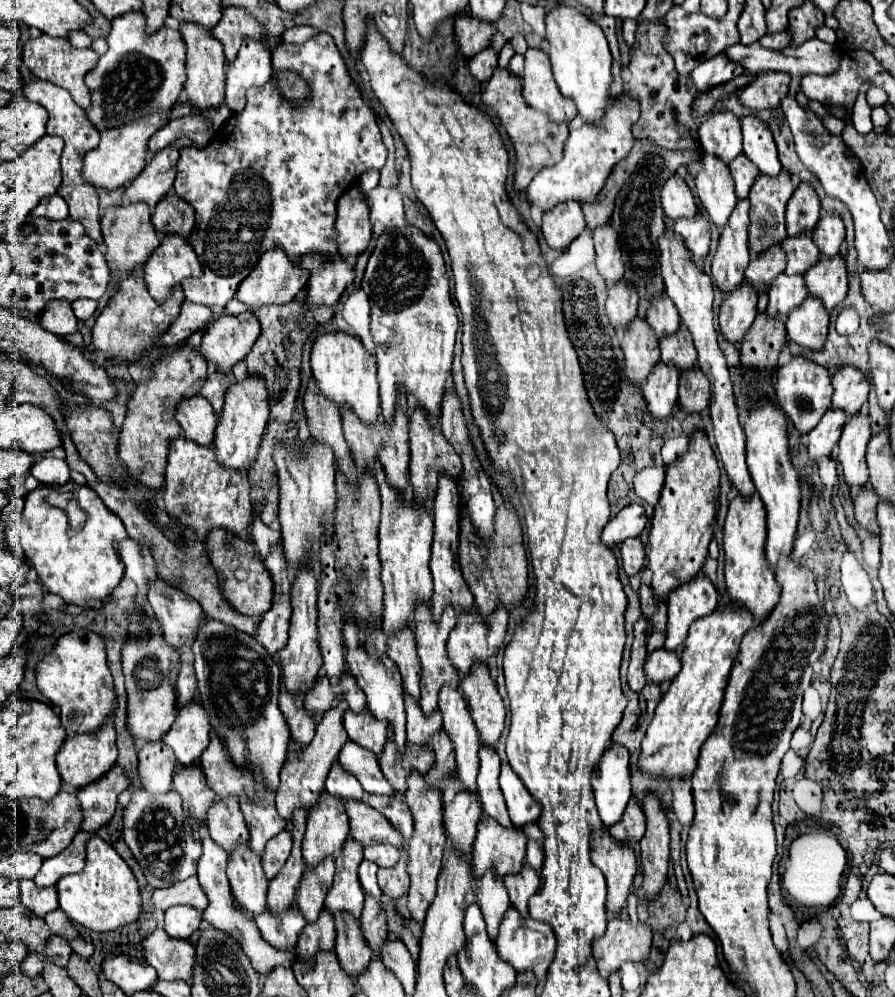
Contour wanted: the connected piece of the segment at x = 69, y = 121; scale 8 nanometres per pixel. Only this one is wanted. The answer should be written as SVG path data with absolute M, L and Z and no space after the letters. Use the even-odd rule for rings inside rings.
M32 80L30 84L24 86L24 94L28 100L36 102L36 104L42 104L46 110L48 110L48 134L52 136L60 136L64 140L64 152L62 152L62 184L58 188L58 194L66 200L68 208L70 208L70 216L78 222L84 224L86 228L86 234L96 240L96 242L102 242L102 234L100 234L100 214L98 214L98 190L84 180L82 176L82 160L84 160L84 154L92 148L98 146L98 140L100 140L100 134L98 130L94 130L92 122L88 120L86 112L70 98L70 94L60 88L60 86L54 86L46 80Z

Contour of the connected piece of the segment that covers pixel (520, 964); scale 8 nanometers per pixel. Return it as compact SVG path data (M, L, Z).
M510 906L506 916L502 918L502 924L500 924L500 934L498 934L498 940L496 940L496 946L498 946L498 954L510 962L518 972L522 970L528 970L532 968L532 972L536 974L536 978L544 978L546 972L548 972L548 966L554 958L554 952L556 952L556 938L554 938L554 932L550 928L550 924L546 922L540 922L540 920L534 920L534 918L524 918L520 916L520 912Z

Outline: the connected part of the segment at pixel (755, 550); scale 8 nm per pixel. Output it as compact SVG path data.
M759 494L752 496L734 496L730 500L730 510L724 522L724 554L726 554L726 590L730 600L740 602L754 614L754 622L760 624L770 610L778 604L780 584L776 582L774 570L766 561L764 548L767 537L766 510Z

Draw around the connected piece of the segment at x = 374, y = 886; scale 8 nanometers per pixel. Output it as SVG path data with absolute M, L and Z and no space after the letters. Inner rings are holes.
M362 860L360 864L360 882L362 882L362 888L366 894L374 896L374 898L380 898L382 892L378 888L378 882L376 882L376 870L378 870L378 864L370 862L370 860Z

